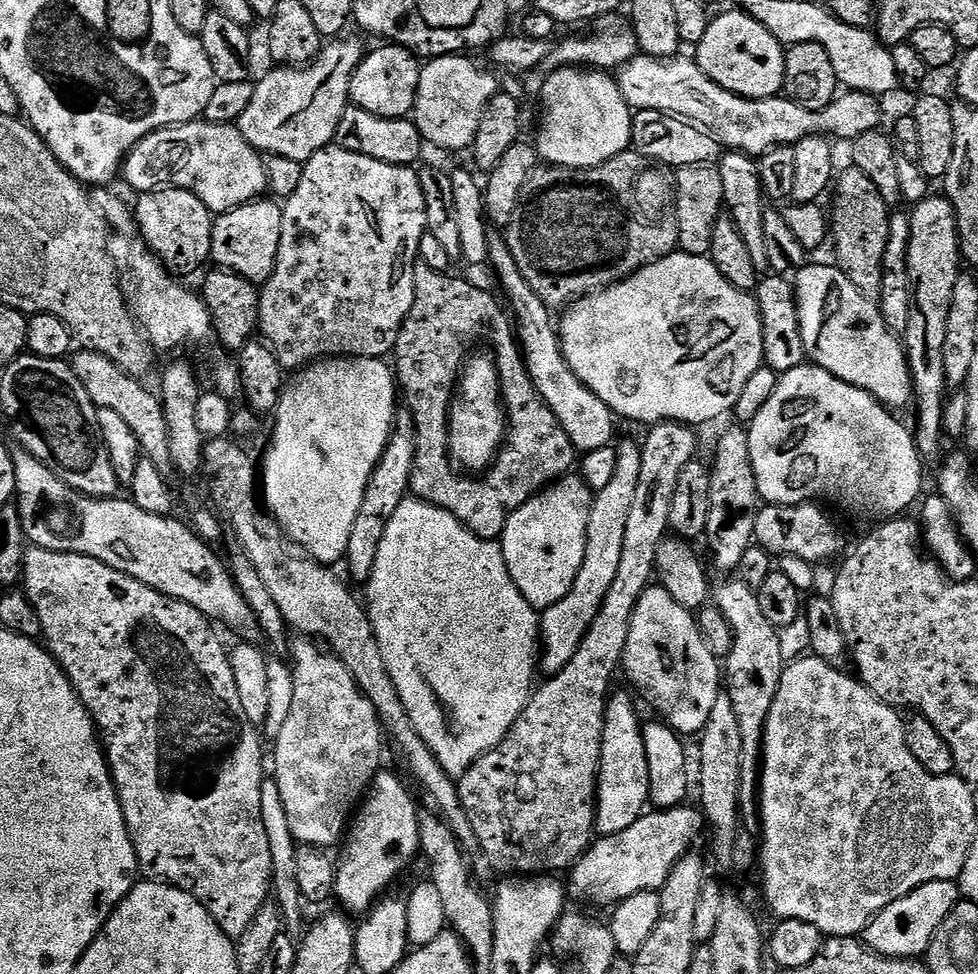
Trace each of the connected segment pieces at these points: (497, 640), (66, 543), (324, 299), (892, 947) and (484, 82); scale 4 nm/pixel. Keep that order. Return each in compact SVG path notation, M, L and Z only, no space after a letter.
M405 498L394 510L394 514L384 525L382 546L378 550L376 565L372 578L366 585L368 600L366 611L372 621L372 629L376 632L376 640L382 650L382 658L386 662L388 672L392 676L394 686L404 702L404 708L412 719L422 739L427 742L429 750L435 754L436 761L442 765L445 772L453 778L464 775L465 770L482 754L489 752L514 726L514 722L522 714L533 691L532 671L538 668L538 612L531 604L527 604L524 596L516 589L512 576L504 564L504 554L499 543L491 540L480 540L473 532L469 532L459 520L450 513L423 500Z
M16 450L13 451L12 461L14 462L14 478L16 479L16 494L14 497L14 507L20 512L22 518L22 526L24 527L24 535L29 541L37 548L45 548L46 550L54 550L55 552L73 552L79 556L89 556L94 558L98 562L102 562L106 566L110 566L114 570L119 572L125 572L128 576L134 577L136 580L141 580L144 584L149 584L151 588L157 588L159 592L164 593L165 596L172 596L175 600L180 600L183 604L189 604L192 608L197 608L203 616L209 618L215 618L215 616L221 616L226 623L236 626L242 635L243 639L248 642L259 641L259 637L262 636L262 631L257 623L256 614L253 612L251 605L248 602L247 596L244 595L241 585L235 584L232 581L232 576L228 573L228 568L211 552L209 545L205 541L201 540L196 535L195 531L187 523L179 524L178 521L172 520L168 516L155 516L154 514L146 514L146 510L142 510L139 506L132 503L131 499L124 498L97 498L90 496L86 492L79 492L77 488L72 488L66 482L62 482L60 477L52 471L49 465L44 461L34 458L28 451Z
M339 146L321 148L309 156L304 164L302 182L298 182L298 190L283 201L284 217L282 218L282 238L278 242L278 258L274 266L274 274L262 285L260 294L259 331L264 332L266 339L272 343L276 356L288 368L303 369L305 366L319 361L321 358L384 358L395 349L396 339L404 319L414 306L416 283L414 274L420 260L420 243L428 232L426 212L426 194L422 190L419 175L411 167L402 164L387 164L362 154L354 154Z
M935 880L896 900L872 918L862 933L863 943L880 956L920 958L927 953L934 934L956 907L962 893L953 881Z
M464 54L437 56L429 59L420 70L414 123L425 141L433 140L440 148L467 149L476 138L486 106L502 88L494 73L479 68L466 57Z

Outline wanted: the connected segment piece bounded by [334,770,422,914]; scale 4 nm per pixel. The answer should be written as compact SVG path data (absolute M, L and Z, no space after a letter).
M387 770L377 772L355 817L352 837L350 832L348 845L347 840L343 845L344 864L342 860L336 870L334 896L337 901L340 899L345 904L343 907L349 913L367 913L377 903L381 895L379 892L391 886L392 879L415 858L416 852L418 856L421 851L421 823L421 817L416 817L416 804L411 794L404 789L403 782Z

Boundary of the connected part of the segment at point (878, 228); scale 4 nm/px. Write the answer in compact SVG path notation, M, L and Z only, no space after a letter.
M852 166L849 172L839 173L838 179L834 184L834 192L836 188L836 213L830 216L830 236L834 241L836 239L836 252L834 248L834 256L838 259L839 267L844 269L844 273L850 278L850 282L854 282L854 286L858 286L858 290L863 296L871 296L873 298L881 295L884 278L884 255L887 252L888 242L888 223L890 217L890 204L882 198L882 194L874 186L872 179L866 174L862 174L860 169Z

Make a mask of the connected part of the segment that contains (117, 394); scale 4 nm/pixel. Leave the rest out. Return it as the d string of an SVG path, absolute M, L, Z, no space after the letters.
M80 350L71 357L72 369L78 374L82 386L86 386L86 394L90 394L92 401L96 403L97 409L105 408L114 410L136 436L140 443L141 453L158 466L158 470L168 474L173 471L171 440L168 437L168 427L164 417L161 397L149 385L141 384L130 374L126 374L110 358L106 358L101 352L91 350Z

